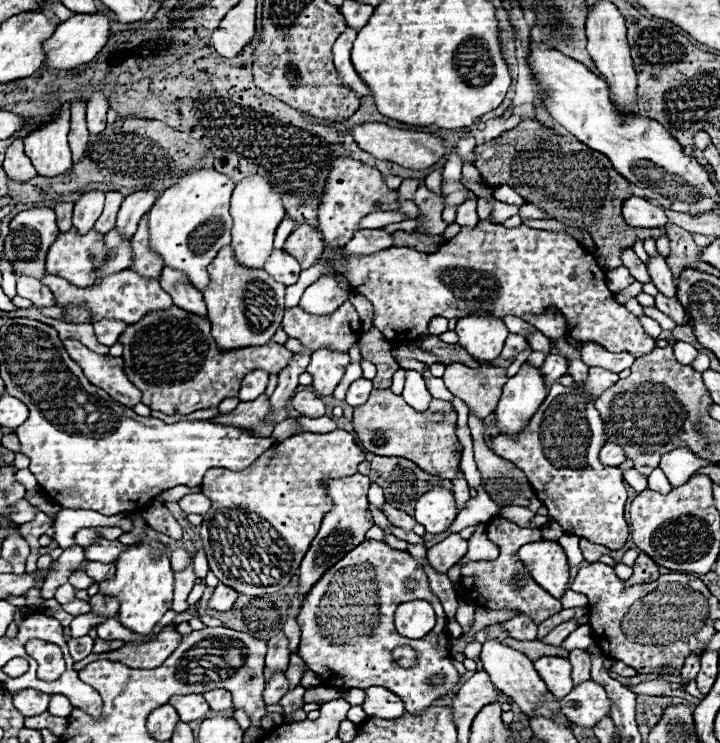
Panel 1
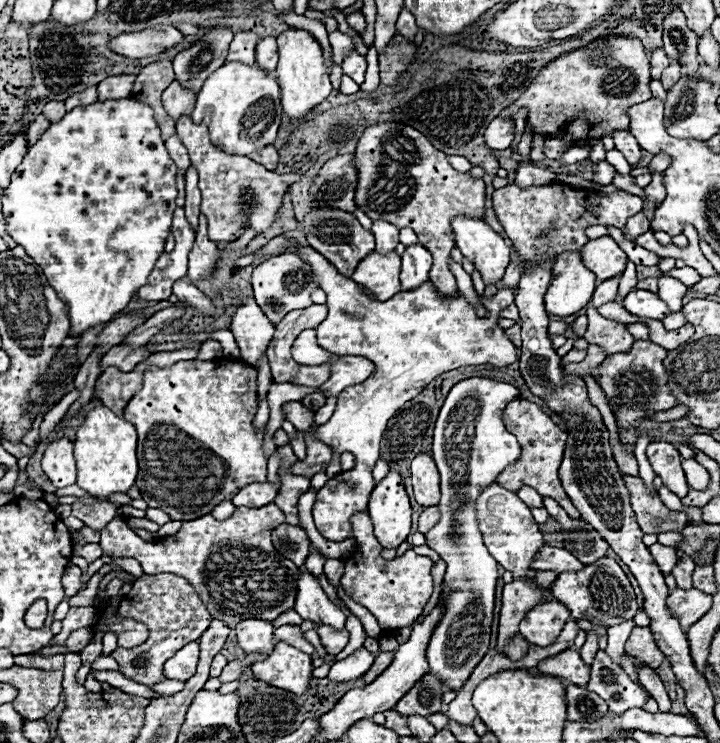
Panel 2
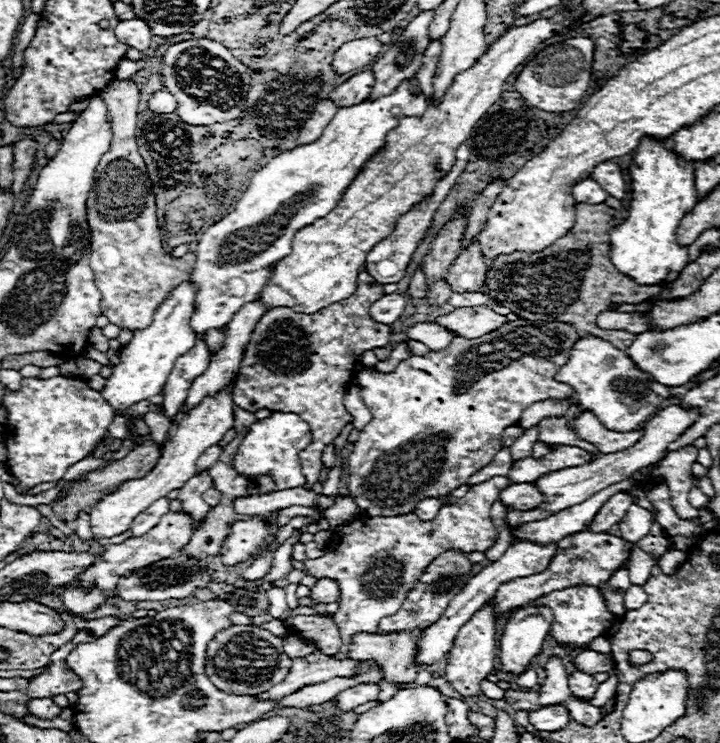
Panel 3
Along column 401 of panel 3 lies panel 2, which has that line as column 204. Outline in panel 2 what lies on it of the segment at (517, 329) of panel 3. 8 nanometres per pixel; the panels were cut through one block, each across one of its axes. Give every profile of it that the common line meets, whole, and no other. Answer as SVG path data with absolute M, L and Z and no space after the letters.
M182 360L176 362L170 368L148 368L144 372L144 386L142 390L128 402L128 406L124 408L124 420L132 422L138 430L138 458L140 458L140 474L136 478L136 486L142 494L142 498L148 502L148 506L152 508L162 508L166 514L170 514L172 520L184 520L184 518L200 518L200 514L208 514L212 512L220 502L224 500L232 500L236 490L240 490L240 486L248 486L248 482L264 482L266 480L266 458L262 454L262 438L264 432L258 432L252 426L254 414L258 410L258 372L256 368L252 368L246 362L238 362L238 360L212 360L212 362L194 362L194 360Z

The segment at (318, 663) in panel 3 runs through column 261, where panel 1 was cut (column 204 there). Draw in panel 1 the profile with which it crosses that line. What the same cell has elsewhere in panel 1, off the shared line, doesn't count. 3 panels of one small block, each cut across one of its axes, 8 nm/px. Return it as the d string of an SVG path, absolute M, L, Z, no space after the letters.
M216 688L216 690L210 690L204 694L206 702L210 704L210 708L214 712L224 712L224 710L230 710L232 708L232 696L228 690L222 690L222 688Z

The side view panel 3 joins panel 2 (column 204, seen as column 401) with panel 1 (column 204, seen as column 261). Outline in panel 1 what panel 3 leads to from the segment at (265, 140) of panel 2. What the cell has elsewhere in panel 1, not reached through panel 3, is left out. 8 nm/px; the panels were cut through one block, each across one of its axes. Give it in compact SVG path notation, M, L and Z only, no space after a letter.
M194 170L180 178L176 186L168 188L148 212L150 250L156 252L168 268L184 272L186 282L200 292L204 292L210 282L208 264L230 244L232 218L228 208L234 186L230 178L216 170Z

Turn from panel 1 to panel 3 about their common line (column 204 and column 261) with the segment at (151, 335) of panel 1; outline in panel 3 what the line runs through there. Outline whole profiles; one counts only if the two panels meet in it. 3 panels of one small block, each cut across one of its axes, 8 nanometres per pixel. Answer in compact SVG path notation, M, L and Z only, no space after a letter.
M364 272L358 276L358 290L346 302L324 306L318 314L268 310L258 320L246 346L238 386L234 388L234 404L248 412L260 408L272 412L290 410L310 424L314 442L300 454L302 472L306 472L310 484L318 480L322 448L342 432L344 424L352 422L342 400L348 390L348 380L354 374L354 362L358 362L362 352L390 344L390 326L374 322L368 314L370 306L382 296L382 284Z

